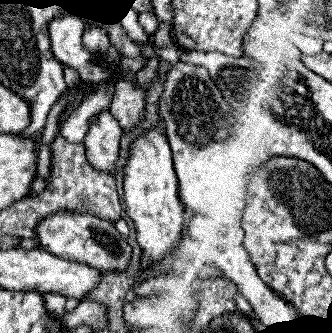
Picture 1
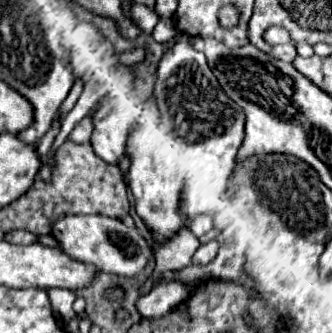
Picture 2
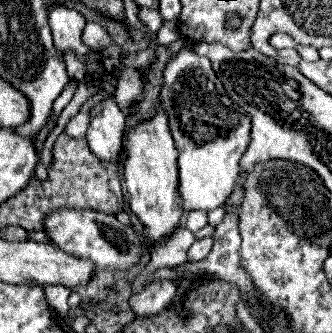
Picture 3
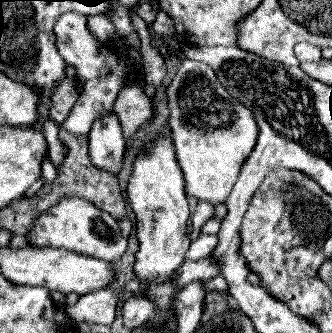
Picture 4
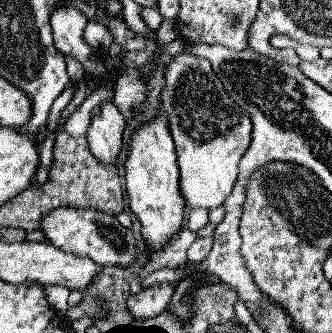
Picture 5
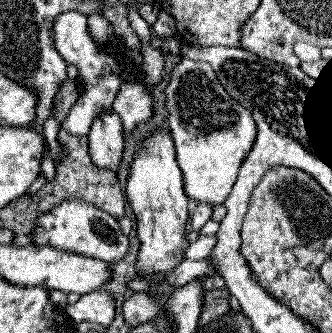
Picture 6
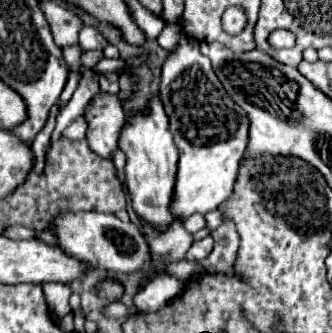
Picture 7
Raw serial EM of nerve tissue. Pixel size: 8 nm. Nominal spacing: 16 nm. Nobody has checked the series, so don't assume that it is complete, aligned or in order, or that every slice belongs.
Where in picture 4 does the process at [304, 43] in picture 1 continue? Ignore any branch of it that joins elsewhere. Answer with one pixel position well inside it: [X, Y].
[304, 52]

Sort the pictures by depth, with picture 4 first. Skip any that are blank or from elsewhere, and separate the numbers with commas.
4, 6, 1, 5, 3, 2, 7

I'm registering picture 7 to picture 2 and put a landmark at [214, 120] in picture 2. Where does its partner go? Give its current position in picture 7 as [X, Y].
[219, 124]

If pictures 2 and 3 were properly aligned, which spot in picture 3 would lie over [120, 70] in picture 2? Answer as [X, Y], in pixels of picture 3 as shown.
[127, 72]

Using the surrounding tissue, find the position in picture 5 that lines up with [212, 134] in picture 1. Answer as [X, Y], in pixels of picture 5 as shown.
[214, 127]

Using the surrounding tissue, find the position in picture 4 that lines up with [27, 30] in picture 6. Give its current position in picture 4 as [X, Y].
[27, 30]

